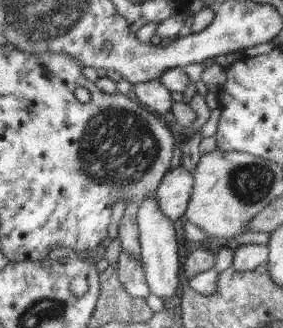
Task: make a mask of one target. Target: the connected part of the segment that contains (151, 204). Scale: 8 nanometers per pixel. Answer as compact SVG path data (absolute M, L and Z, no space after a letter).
M155 195L144 197L144 200L138 203L136 220L140 235L142 267L145 272L145 279L150 287L150 293L154 293L163 301L166 297L167 299L176 297L175 291L179 287L182 266L179 263L179 248L175 240L174 222L160 210Z

